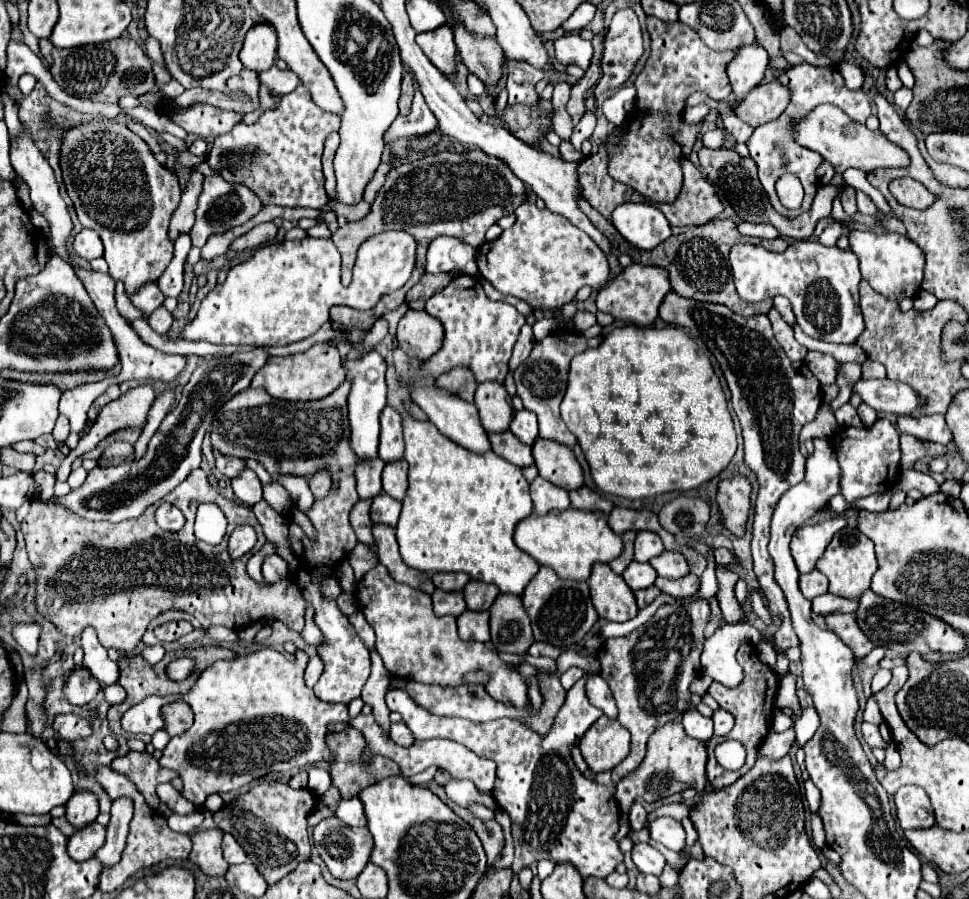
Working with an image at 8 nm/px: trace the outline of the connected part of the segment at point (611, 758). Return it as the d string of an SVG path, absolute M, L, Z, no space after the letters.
M603 715L595 721L593 729L581 737L579 749L593 773L609 771L629 755L629 731L615 719Z

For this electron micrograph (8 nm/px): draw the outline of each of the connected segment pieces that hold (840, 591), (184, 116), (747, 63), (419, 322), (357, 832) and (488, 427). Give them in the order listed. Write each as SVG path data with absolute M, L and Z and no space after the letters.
M843 527L833 535L823 557L817 561L817 571L821 571L829 579L829 593L845 599L859 599L861 593L869 589L871 577L877 571L873 543L859 529Z
M197 103L191 105L189 109L169 113L169 119L175 125L183 127L189 135L205 139L205 137L219 137L229 133L237 123L241 123L243 113L223 111L209 103Z
M759 43L741 47L739 55L727 67L731 89L737 95L737 99L731 103L733 107L741 101L743 95L747 95L755 85L763 81L767 63L769 63L769 55Z
M409 309L399 321L397 343L409 357L429 359L441 349L443 325L427 311Z
M335 815L329 817L329 819L323 819L313 829L313 843L315 843L321 859L329 867L331 875L337 877L337 879L357 879L359 873L369 863L369 855L371 855L371 849L373 849L373 837L371 837L367 827L343 825L343 821Z
M481 383L475 391L475 407L485 431L499 433L507 431L513 419L511 397L501 383Z

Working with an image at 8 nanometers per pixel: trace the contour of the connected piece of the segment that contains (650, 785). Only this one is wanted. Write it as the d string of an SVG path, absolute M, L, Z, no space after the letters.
M669 723L663 727L657 727L653 737L649 737L647 745L647 755L641 761L641 765L629 773L629 777L623 777L621 783L617 785L615 797L621 803L621 811L629 813L629 807L637 797L643 797L649 803L655 803L659 799L665 799L669 795L681 793L689 787L695 791L703 791L707 785L707 775L705 775L705 763L707 763L707 749L705 743L689 737L683 731L683 725L679 723Z

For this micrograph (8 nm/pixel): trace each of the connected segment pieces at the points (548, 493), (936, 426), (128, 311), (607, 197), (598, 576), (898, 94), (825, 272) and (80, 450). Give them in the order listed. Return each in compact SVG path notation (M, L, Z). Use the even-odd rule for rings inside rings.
M535 477L535 481L531 483L531 499L533 499L535 515L545 515L551 509L563 511L571 505L569 493L543 477Z
M901 415L901 417L897 417L897 425L899 425L901 433L909 433L917 439L943 443L943 445L947 445L953 439L943 415L929 415L929 417L921 417L921 419Z
M117 281L117 295L115 295L115 299L117 299L117 309L119 309L119 313L127 319L127 321L133 321L133 319L147 319L141 311L137 311L135 307L133 307L133 303L131 303L131 299L129 299L129 295L125 293L125 289L123 289L123 283L121 281Z
M603 145L595 155L585 157L577 165L581 195L607 219L621 203L628 201L637 203L637 201L646 200L633 188L613 181L607 173L608 159L607 147Z
M597 563L589 577L591 601L599 617L607 621L629 621L637 615L637 603L633 591L625 585L623 577L613 573L609 565Z
M901 87L901 89L895 91L895 105L897 105L901 111L905 111L905 109L909 107L911 99L913 99L913 91L911 91L911 89Z
M795 241L787 247L783 253L769 253L761 245L735 245L729 253L729 263L733 269L735 287L741 299L757 303L763 299L773 299L777 295L783 295L791 301L795 319L805 335L813 339L821 339L827 343L855 343L861 331L865 329L861 309L859 309L859 261L853 255L853 251L841 251L839 247L825 247L818 241Z
M141 385L141 387L129 389L119 399L107 403L101 409L101 413L99 413L95 425L91 427L91 431L85 437L81 437L77 449L70 451L63 460L61 467L56 472L56 479L65 482L71 472L73 460L79 455L91 451L107 435L111 435L111 433L115 433L117 429L123 429L123 427L141 427L147 419L147 413L149 413L153 401L155 401L153 389L147 387L147 385Z

